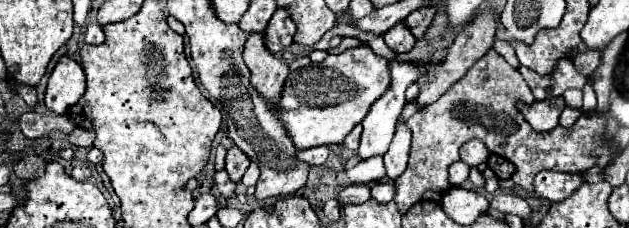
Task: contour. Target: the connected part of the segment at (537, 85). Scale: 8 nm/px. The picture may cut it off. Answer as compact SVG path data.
M562 59L562 61L560 61L560 69L554 71L550 77L540 77L540 75L536 75L534 71L530 71L528 67L522 67L522 65L518 67L518 71L522 73L524 81L528 83L528 87L532 89L532 93L534 93L534 97L536 97L538 101L558 97L558 95L562 95L562 93L564 93L566 89L570 89L570 87L582 89L582 87L586 85L584 75L580 75L580 73L574 69L572 61L568 61L568 59Z

